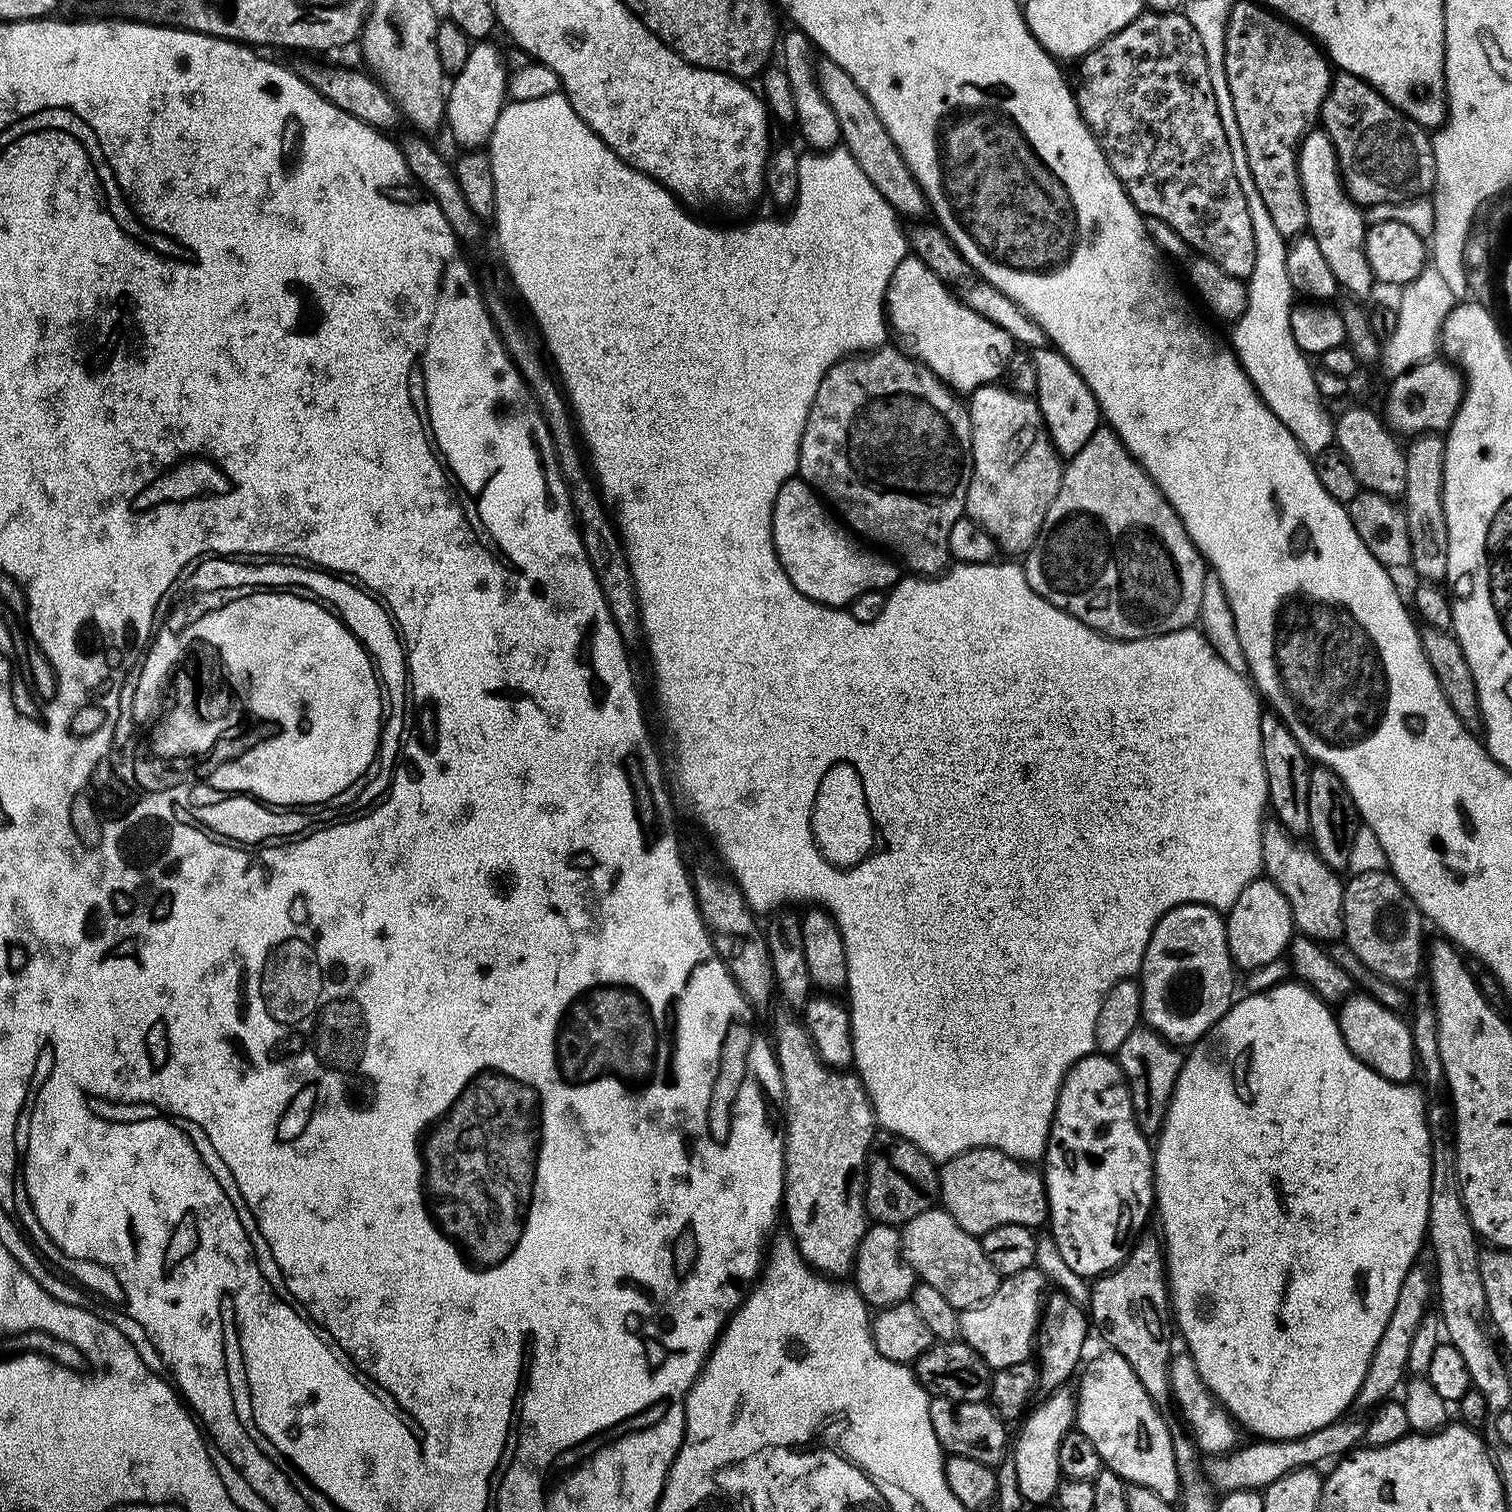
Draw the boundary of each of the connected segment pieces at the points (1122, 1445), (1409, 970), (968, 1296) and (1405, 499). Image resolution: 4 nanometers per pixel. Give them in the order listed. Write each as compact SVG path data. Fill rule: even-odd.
M1103 1351L1092 1361L1089 1359L1079 1373L1075 1427L1094 1442L1107 1468L1129 1485L1154 1490L1154 1494L1162 1498L1179 1501L1180 1479L1166 1422L1160 1417L1150 1394L1146 1394L1142 1382L1138 1382L1138 1374L1130 1370L1130 1362L1126 1362L1122 1354Z
M1387 871L1362 872L1351 879L1344 885L1343 939L1371 972L1394 984L1407 985L1407 980L1422 972L1425 917L1408 891Z
M943 1206L922 1210L922 1214L904 1224L900 1228L900 1249L904 1252L904 1261L911 1265L917 1277L939 1290L946 1302L958 1310L990 1298L1002 1279L990 1258L986 1258L979 1239L962 1230Z
M1425 432L1423 436L1411 437L1404 448L1406 490L1402 497L1402 507L1406 526L1410 530L1410 568L1424 582L1440 582L1448 574L1448 530L1444 513L1444 441L1443 435Z

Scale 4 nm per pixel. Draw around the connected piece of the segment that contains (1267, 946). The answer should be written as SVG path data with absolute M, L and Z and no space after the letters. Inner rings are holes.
M1267 878L1250 881L1246 890L1238 894L1234 906L1227 909L1226 923L1228 949L1232 955L1233 965L1240 970L1264 967L1267 963L1283 957L1294 935L1290 902L1286 902L1286 894L1278 890L1275 882Z

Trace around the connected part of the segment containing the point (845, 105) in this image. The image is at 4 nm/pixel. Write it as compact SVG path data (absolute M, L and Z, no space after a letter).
M827 58L815 61L816 81L820 84L822 94L826 102L830 102L830 110L838 114L838 126L843 147L851 152L854 162L862 166L862 174L870 178L874 190L886 198L886 202L901 217L916 216L912 218L924 218L929 215L930 205L924 197L924 192L918 186L910 166L902 158L898 146L894 146L894 138L886 134L886 126L882 126L882 118L878 118L878 110L870 106L870 98L858 90L858 82L838 66L838 62Z

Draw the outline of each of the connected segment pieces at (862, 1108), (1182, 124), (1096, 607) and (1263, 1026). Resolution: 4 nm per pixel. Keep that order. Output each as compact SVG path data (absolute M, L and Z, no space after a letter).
M781 1006L772 1016L772 1024L776 1027L776 1036L774 1035L774 1051L776 1061L780 1064L780 1076L784 1079L784 1095L782 1105L784 1104L784 1124L782 1123L782 1135L784 1138L784 1203L782 1205L783 1215L788 1216L787 1231L796 1243L796 1249L800 1251L800 1257L815 1268L817 1272L829 1278L844 1278L844 1276L853 1271L856 1263L856 1251L870 1227L870 1217L868 1207L864 1201L864 1186L866 1183L866 1161L868 1153L874 1143L874 1137L878 1132L876 1123L876 1112L872 1109L872 1103L868 1097L868 1092L864 1089L864 1083L859 1076L852 1070L841 1070L832 1068L824 1063L824 1059L816 1053L816 1048L812 1044L812 1039L808 1037L808 1029L804 1027L801 1017L797 1015L791 1007Z
M1141 11L1139 16L1130 22L1118 34L1114 34L1106 42L1102 42L1093 52L1088 52L1079 61L1080 76L1084 81L1075 85L1074 95L1076 105L1086 122L1086 126L1094 134L1094 138L1100 144L1102 154L1114 170L1118 182L1126 190L1126 194L1134 202L1134 206L1143 217L1153 216L1169 224L1170 229L1179 234L1203 259L1212 260L1226 274L1234 278L1247 281L1254 270L1254 257L1258 249L1254 247L1254 226L1250 226L1250 210L1246 206L1246 194L1242 194L1242 186L1238 186L1238 174L1234 174L1234 154L1230 150L1230 142L1226 142L1226 130L1222 130L1222 118L1218 118L1218 102L1214 98L1214 86L1210 86L1210 70L1206 66L1206 50L1202 50L1202 42L1198 39L1198 30L1190 26L1187 15L1183 11L1153 12Z
M1107 426L1096 428L1094 434L1090 434L1090 442L1086 442L1086 446L1082 446L1082 450L1078 450L1078 454L1074 454L1064 464L1064 477L1058 494L1046 510L1038 538L1031 550L1023 557L1022 567L1026 582L1043 600L1053 604L1055 608L1061 608L1066 614L1078 618L1094 631L1111 636L1113 640L1141 640L1147 636L1164 636L1167 632L1193 627L1200 615L1202 594L1206 590L1206 584L1204 584L1206 561L1196 549L1196 543L1188 536L1188 531L1185 530L1178 514L1172 509L1162 490L1158 490L1150 474L1146 474L1143 466L1128 453L1116 431Z
M1283 982L1283 983L1278 983L1278 984L1276 984L1276 985L1274 985L1274 986L1273 986L1273 987L1272 987L1272 988L1271 988L1271 989L1269 989L1269 990L1268 990L1268 991L1264 991L1264 992L1253 992L1253 993L1251 993L1251 994L1248 994L1248 995L1246 995L1246 996L1247 996L1247 997L1246 997L1246 998L1245 998L1245 1000L1240 1000L1240 999L1237 999L1237 1000L1236 1000L1236 1001L1235 1001L1235 1003L1233 1003L1233 1006L1232 1006L1232 1008L1231 1008L1231 1010L1229 1010L1229 1012L1227 1012L1227 1014L1226 1014L1226 1015L1225 1015L1225 1016L1223 1016L1223 1018L1221 1018L1221 1019L1220 1019L1220 1021L1218 1021L1218 1022L1217 1022L1217 1024L1215 1024L1215 1026L1213 1026L1213 1028L1212 1028L1212 1029L1211 1029L1211 1030L1209 1030L1209 1031L1208 1031L1208 1033L1206 1033L1206 1034L1205 1034L1205 1035L1204 1035L1204 1037L1203 1037L1203 1038L1201 1038L1201 1039L1200 1039L1200 1040L1198 1040L1198 1041L1196 1041L1196 1043L1195 1043L1195 1044L1193 1044L1193 1045L1191 1045L1191 1048L1190 1048L1190 1051L1189 1051L1189 1052L1192 1052L1192 1053L1190 1053L1190 1054L1189 1054L1189 1053L1187 1053L1187 1055L1185 1055L1185 1056L1184 1056L1184 1065L1183 1065L1183 1066L1182 1066L1182 1070L1181 1070L1181 1071L1180 1071L1180 1073L1179 1073L1179 1074L1178 1074L1178 1082L1177 1082L1177 1083L1176 1083L1176 1089L1175 1089L1175 1090L1174 1090L1174 1094L1173 1094L1173 1095L1172 1095L1172 1097L1171 1097L1171 1098L1170 1098L1170 1106L1169 1106L1169 1107L1168 1107L1168 1113L1167 1113L1167 1114L1166 1114L1166 1118L1165 1118L1165 1119L1164 1119L1164 1124L1163 1124L1163 1126L1162 1126L1162 1127L1161 1127L1161 1128L1160 1128L1160 1131L1159 1131L1159 1133L1158 1133L1158 1139L1157 1139L1157 1140L1156 1140L1156 1141L1155 1141L1155 1144L1154 1144L1154 1208L1155 1208L1155 1211L1156 1211L1156 1212L1157 1212L1157 1213L1158 1213L1158 1212L1159 1212L1159 1211L1160 1211L1160 1228L1161 1228L1161 1229L1160 1229L1160 1228L1159 1228L1159 1231L1160 1231L1160 1232L1161 1232L1161 1233L1162 1233L1162 1243L1163 1243L1163 1246L1164 1246L1164 1262L1165 1262L1165 1265L1166 1265L1166 1279L1167 1279L1167 1282L1168 1282L1168 1294L1169 1294L1169 1297L1170 1297L1170 1312L1171 1312L1171 1315L1172 1315L1172 1316L1173 1316L1173 1317L1174 1317L1174 1324L1175 1324L1175 1327L1176 1327L1176 1328L1177 1328L1177 1329L1178 1329L1178 1332L1179 1332L1179 1335L1180 1335L1180 1332L1181 1332L1181 1334L1182 1334L1182 1335L1184 1335L1184 1340L1185 1340L1185 1342L1186 1342L1186 1343L1188 1343L1188 1344L1185 1344L1185 1345L1186 1345L1186 1351L1187 1351L1187 1352L1188 1352L1188 1353L1190 1353L1190 1354L1191 1354L1191 1356L1192 1356L1192 1357L1193 1357L1193 1358L1194 1358L1194 1366L1198 1366L1198 1374L1202 1374L1202 1382L1206 1382L1206 1386L1207 1386L1207 1387L1208 1387L1208 1388L1209 1388L1209 1390L1211 1390L1211 1391L1212 1391L1212 1392L1213 1392L1213 1394L1215 1394L1215 1396L1216 1396L1216 1397L1218 1397L1218 1399L1219 1399L1219 1400L1220 1400L1220 1402L1221 1402L1221 1404L1223 1404L1223 1405L1224 1405L1224 1409L1226 1409L1226 1411L1227 1411L1227 1412L1229 1412L1229 1414L1230 1414L1230 1415L1232 1415L1232 1418L1233 1418L1233 1420L1235 1420L1235 1421L1236 1421L1236 1423L1237 1423L1237 1424L1239 1424L1239 1425L1240 1425L1240 1427L1241 1427L1241 1429L1243 1429L1243 1431L1244 1431L1244 1432L1245 1432L1245 1433L1248 1433L1248 1432L1253 1432L1253 1434L1254 1434L1254 1435L1253 1435L1253 1437L1256 1437L1256 1438L1259 1438L1259 1439L1262 1439L1262 1440L1285 1440L1285 1439L1286 1439L1286 1438L1298 1438L1298 1437L1299 1437L1299 1436L1305 1436L1305 1435L1306 1435L1306 1434L1310 1434L1310 1433L1311 1433L1311 1432L1313 1432L1313 1431L1314 1431L1314 1430L1322 1430L1322 1426L1330 1426L1330 1425L1331 1425L1331 1424L1332 1424L1332 1423L1334 1423L1334 1421L1335 1421L1335 1420L1338 1420L1338 1419L1341 1419L1341 1417L1343 1417L1343 1416L1344 1416L1344 1415L1345 1415L1345 1413L1347 1413L1347 1412L1344 1412L1344 1411L1346 1411L1346 1410L1347 1410L1347 1408L1348 1408L1348 1407L1349 1407L1349 1408L1350 1408L1350 1409L1351 1409L1351 1408L1352 1408L1352 1407L1353 1407L1353 1405L1355 1405L1355 1402L1356 1402L1356 1395L1357 1395L1357 1394L1358 1394L1358 1390L1359 1390L1359 1389L1360 1389L1360 1387L1361 1387L1361 1386L1362 1386L1362 1378L1366 1378L1366 1370L1367 1370L1367 1369L1368 1369L1368 1367L1369 1367L1369 1366L1370 1366L1370 1358L1371 1358L1371 1357L1372 1357L1372 1355L1373 1355L1373 1354L1374 1354L1374 1350L1375 1350L1375 1349L1376 1349L1376 1347L1377 1347L1377 1346L1378 1346L1378 1338L1382 1338L1382 1330L1386 1330L1386 1322L1390 1322L1390 1313L1392 1313L1392 1311L1393 1311L1393 1310L1394 1310L1394 1302L1398 1302L1398 1290L1402 1290L1402 1282L1403 1282L1403 1281L1404 1281L1404 1279L1405 1279L1405 1278L1406 1278L1406 1274L1407 1274L1407 1273L1408 1273L1408 1272L1409 1272L1409 1271L1410 1271L1410 1270L1411 1270L1411 1269L1412 1269L1412 1268L1413 1268L1413 1266L1414 1266L1414 1265L1415 1265L1415 1264L1416 1264L1416 1263L1417 1263L1417 1260L1416 1260L1416 1255L1418 1255L1418 1254L1419 1254L1419 1252L1420 1252L1420 1247L1422 1247L1422 1246L1423 1246L1423 1244L1424 1244L1424 1247L1425 1247L1425 1244L1426 1244L1426 1233L1427 1233L1427 1231L1428 1231L1428 1207L1429 1207L1429 1206L1430 1206L1430 1158L1431 1158L1431 1157L1432 1157L1432 1141L1433 1141L1433 1139L1434 1139L1434 1136L1433 1136L1433 1133L1432 1133L1432 1134L1430 1134L1430 1133L1428 1133L1428 1131L1430 1131L1430 1125L1429 1125L1429 1123L1428 1123L1428 1113L1427 1113L1427 1111L1426 1111L1426 1096L1425 1096L1425 1093L1424 1093L1424 1092L1423 1092L1423 1091L1421 1091L1421 1092L1422 1092L1422 1093L1420 1093L1420 1092L1419 1092L1419 1090L1418 1090L1418 1089L1416 1089L1416 1088L1411 1088L1411 1087L1412 1087L1412 1086L1413 1086L1413 1085L1412 1085L1412 1084L1411 1084L1411 1083L1408 1083L1408 1082L1405 1082L1405 1083L1403 1083L1403 1084L1395 1084L1395 1082L1393 1082L1393 1081L1392 1081L1392 1080L1387 1080L1387 1079L1386 1079L1386 1078L1382 1078L1382 1077L1381 1077L1381 1076L1379 1076L1379 1074L1377 1074L1377 1073L1376 1073L1376 1072L1375 1072L1375 1071L1374 1071L1374 1070L1370 1070L1370 1066L1366 1066L1366 1065L1365 1065L1365 1064L1363 1064L1363 1062L1362 1062L1362 1061L1361 1061L1361 1060L1360 1060L1360 1059L1358 1059L1358 1057L1357 1057L1357 1056L1355 1056L1355 1054L1353 1054L1353 1052L1352 1052L1352 1051L1351 1051L1351 1050L1350 1050L1350 1049L1349 1049L1349 1048L1348 1048L1348 1047L1347 1047L1347 1046L1346 1046L1346 1042L1345 1042L1345 1041L1344 1041L1344 1039L1343 1039L1343 1038L1342 1038L1342 1034L1341 1034L1341 1033L1340 1033L1340 1022L1339 1022L1339 1019L1337 1019L1337 1017L1336 1017L1336 1016L1335 1016L1335 1015L1334 1015L1334 1012L1333 1012L1333 1009L1332 1009L1332 1008L1331 1008L1331 1007L1329 1007L1329 1005L1327 1005L1327 1004L1325 1004L1325 1003L1324 1003L1324 1001L1322 1001L1322 1000L1319 1000L1319 999L1318 999L1318 997L1316 997L1316 996L1315 996L1315 995L1314 995L1314 994L1313 994L1313 992L1311 992L1311 991L1310 991L1310 990L1309 990L1309 989L1308 989L1308 987L1307 987L1307 986L1306 986L1306 985L1305 985L1305 984L1301 984L1301 983L1299 983L1299 982Z

